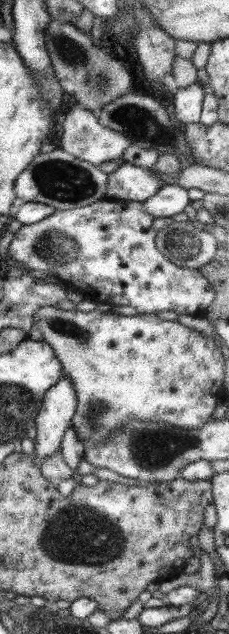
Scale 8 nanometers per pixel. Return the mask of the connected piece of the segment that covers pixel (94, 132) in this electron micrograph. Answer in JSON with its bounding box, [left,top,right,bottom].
[59,103,132,166]

